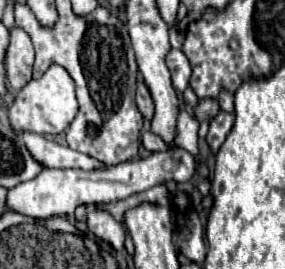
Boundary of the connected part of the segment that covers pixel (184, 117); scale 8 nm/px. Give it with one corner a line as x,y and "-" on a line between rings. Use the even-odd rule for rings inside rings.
181,111
177,119
177,145
187,149
191,155
199,153
197,131
199,131
199,121
193,119
187,111

